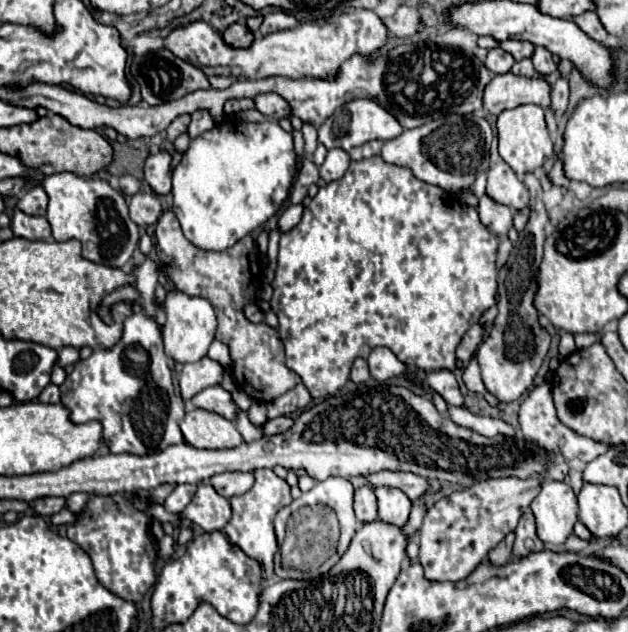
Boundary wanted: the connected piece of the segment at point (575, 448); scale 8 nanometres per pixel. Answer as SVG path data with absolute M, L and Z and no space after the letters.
M547 382L539 384L535 390L531 390L527 394L527 398L523 400L521 404L521 410L519 410L519 424L521 424L521 430L523 430L523 436L527 442L533 442L541 448L545 448L547 452L555 454L555 456L563 456L567 460L581 460L581 462L591 462L595 460L599 454L605 454L605 450L609 450L607 444L601 444L601 442L593 442L591 438L587 436L579 436L577 432L569 430L567 426L563 426L555 414L555 406L553 406L553 396L551 396L551 386Z

